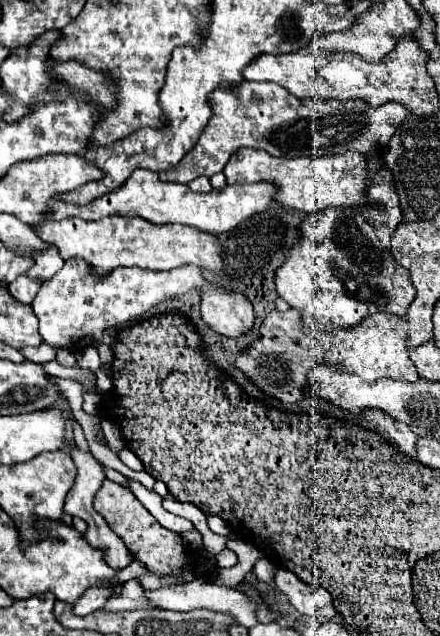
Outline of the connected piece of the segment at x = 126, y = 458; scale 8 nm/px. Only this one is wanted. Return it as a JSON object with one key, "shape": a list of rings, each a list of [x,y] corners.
{"shape":[[[126,447],[120,452],[119,458],[124,464],[134,471],[144,470],[144,466],[139,458]]]}

